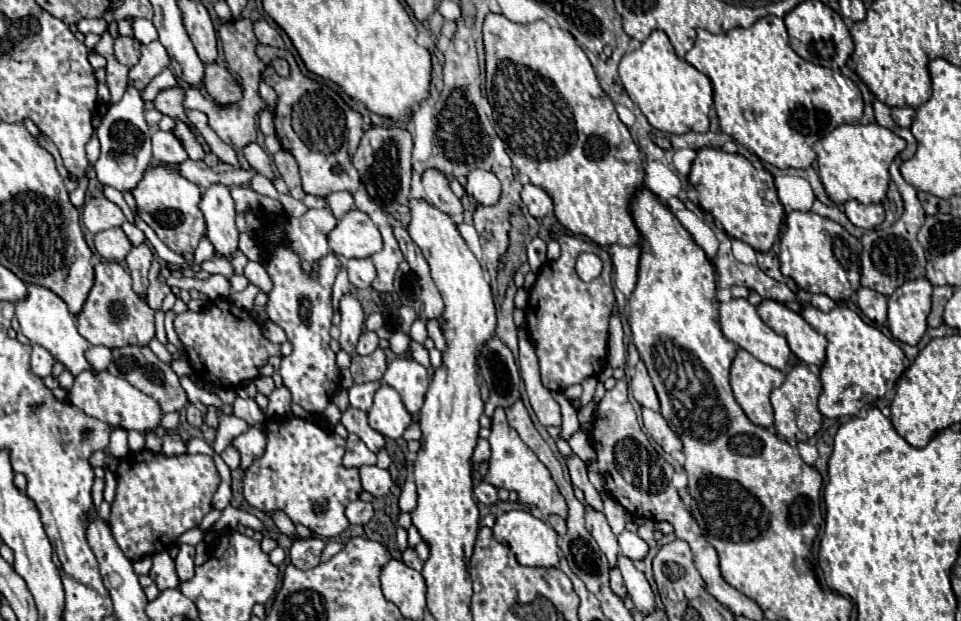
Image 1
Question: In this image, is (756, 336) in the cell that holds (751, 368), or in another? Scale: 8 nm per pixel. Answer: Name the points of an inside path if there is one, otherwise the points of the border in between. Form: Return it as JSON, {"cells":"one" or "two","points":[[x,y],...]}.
{"cells":"two","points":[[738,348],[751,353],[753,357],[762,361],[765,365],[786,372]]}

